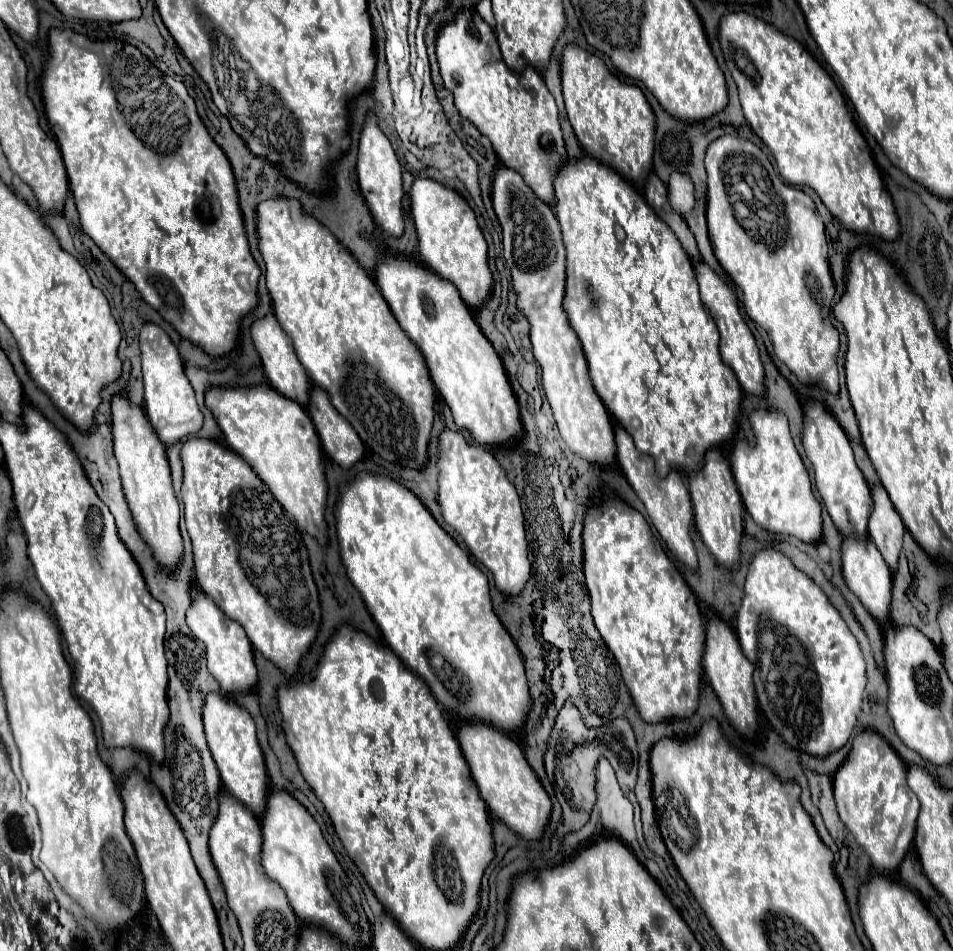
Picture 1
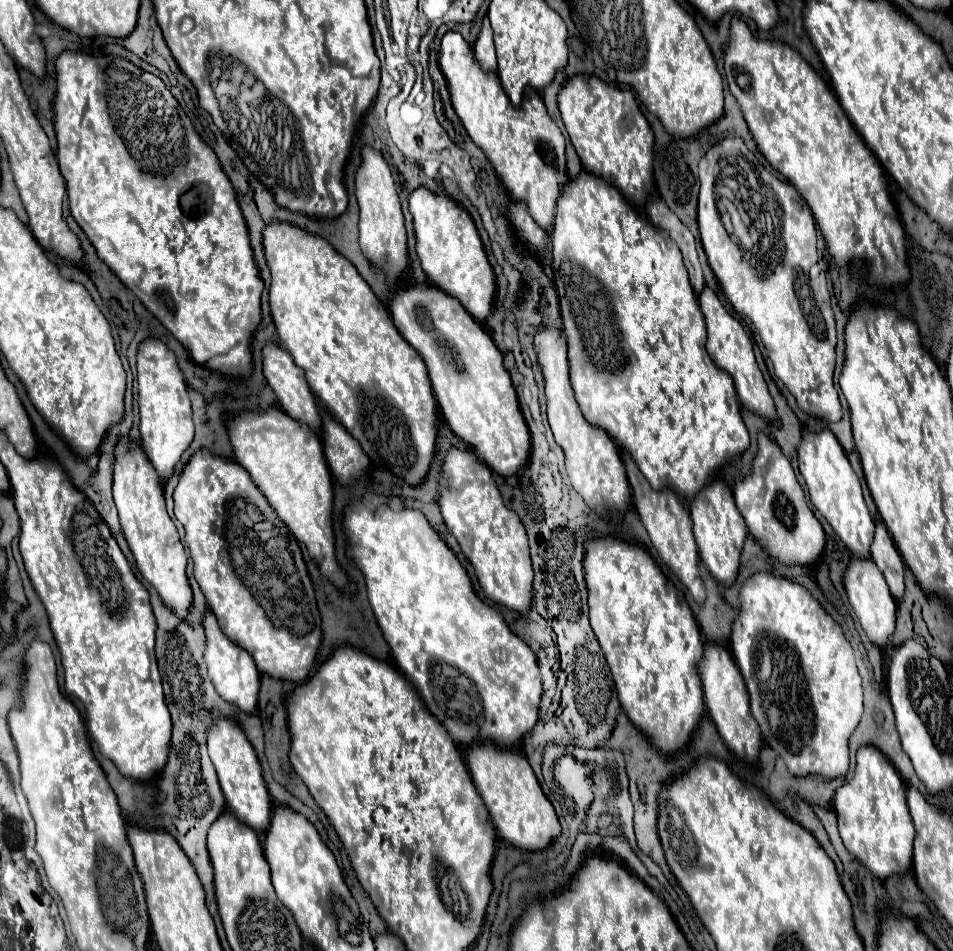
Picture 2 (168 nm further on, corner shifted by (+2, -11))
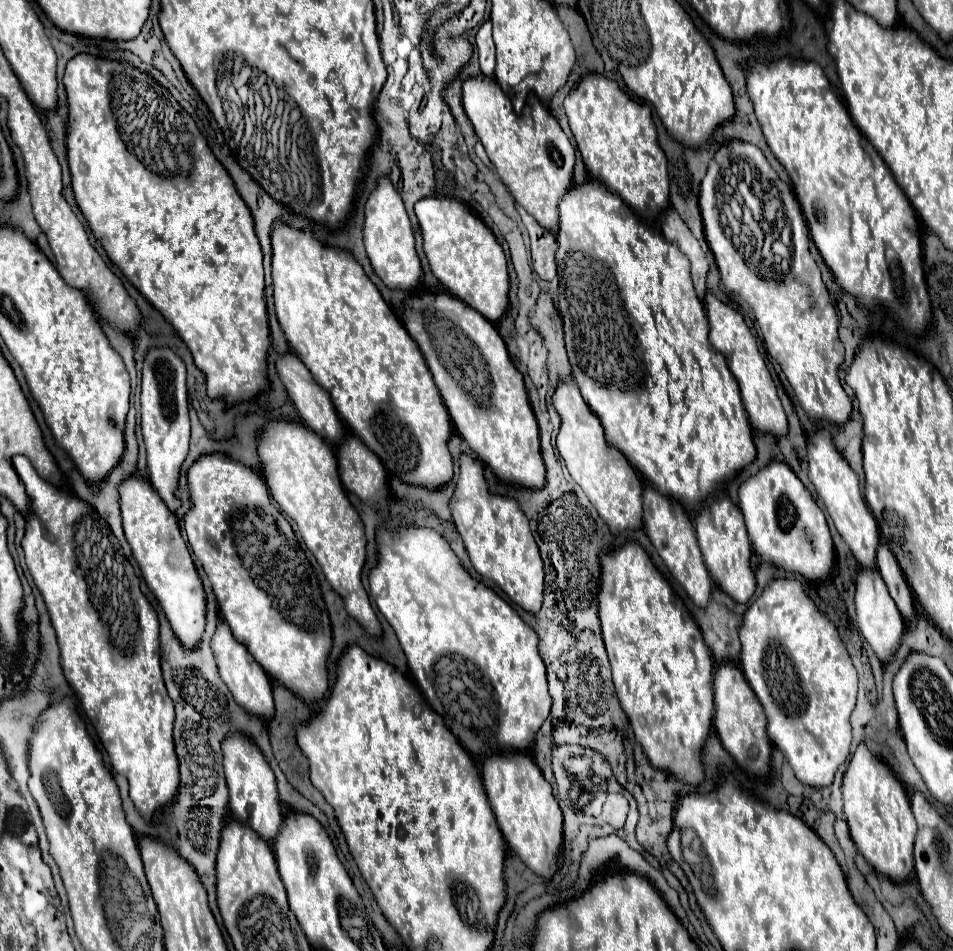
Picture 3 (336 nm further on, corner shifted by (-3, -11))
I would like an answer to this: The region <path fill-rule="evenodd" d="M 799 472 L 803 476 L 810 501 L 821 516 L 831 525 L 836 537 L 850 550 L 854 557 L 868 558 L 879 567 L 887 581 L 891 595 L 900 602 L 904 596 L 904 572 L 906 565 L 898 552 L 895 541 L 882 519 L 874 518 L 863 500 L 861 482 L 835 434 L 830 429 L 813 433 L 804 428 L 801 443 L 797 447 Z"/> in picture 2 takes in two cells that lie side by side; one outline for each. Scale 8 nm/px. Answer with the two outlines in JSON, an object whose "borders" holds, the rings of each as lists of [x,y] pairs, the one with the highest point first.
{"borders":[[[[804,428],[801,443],[797,447],[799,472],[803,476],[810,501],[821,516],[831,525],[836,537],[854,557],[870,557],[876,523],[863,500],[861,482],[835,434],[830,429],[813,433]]],[[[877,519],[874,540],[870,547],[870,560],[879,567],[887,581],[891,595],[900,602],[904,596],[904,572],[906,565],[898,552],[895,541],[882,519]]]]}

